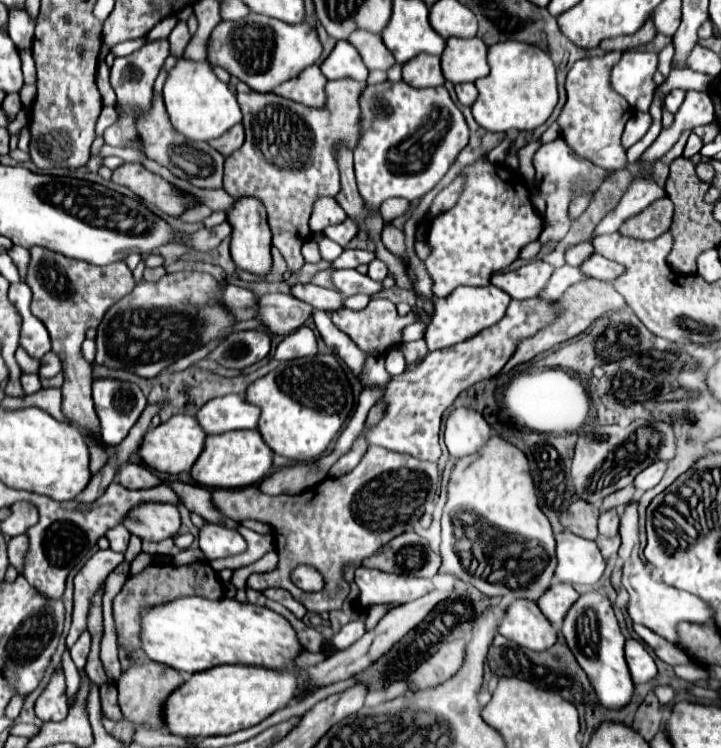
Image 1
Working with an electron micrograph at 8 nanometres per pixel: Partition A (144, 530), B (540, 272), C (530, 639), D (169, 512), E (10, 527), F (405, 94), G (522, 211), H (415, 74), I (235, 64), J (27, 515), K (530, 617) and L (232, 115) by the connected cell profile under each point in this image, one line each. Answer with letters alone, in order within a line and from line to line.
A D
B
C K
E J
F
G
H
I
L

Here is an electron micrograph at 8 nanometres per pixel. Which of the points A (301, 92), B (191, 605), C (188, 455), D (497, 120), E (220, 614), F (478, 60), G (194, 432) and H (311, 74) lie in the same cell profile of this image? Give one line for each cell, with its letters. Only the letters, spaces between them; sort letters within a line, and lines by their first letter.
A H
B E
C G
D
F

